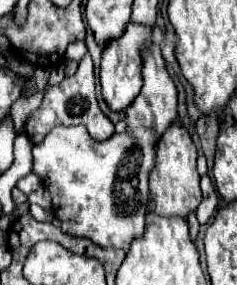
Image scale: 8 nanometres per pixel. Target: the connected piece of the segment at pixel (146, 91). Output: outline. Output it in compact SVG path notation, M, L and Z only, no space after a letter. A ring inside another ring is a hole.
M149 44L143 50L143 88L135 102L127 108L127 132L113 134L105 142L91 140L83 126L53 128L41 144L33 146L33 172L51 192L53 212L61 220L61 230L69 236L89 238L103 248L121 248L127 252L131 240L145 230L145 214L149 212L149 172L155 164L155 140L177 118L177 88L171 80L159 46Z

